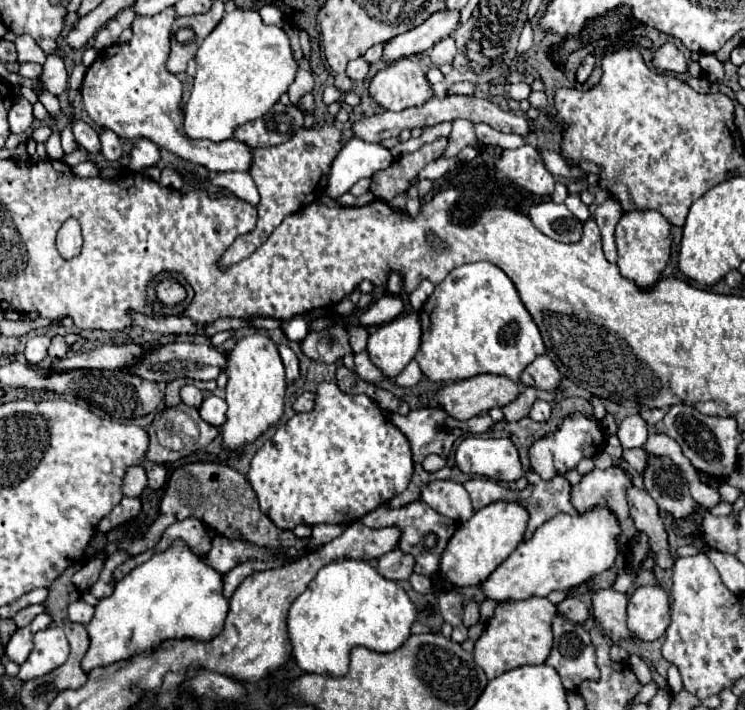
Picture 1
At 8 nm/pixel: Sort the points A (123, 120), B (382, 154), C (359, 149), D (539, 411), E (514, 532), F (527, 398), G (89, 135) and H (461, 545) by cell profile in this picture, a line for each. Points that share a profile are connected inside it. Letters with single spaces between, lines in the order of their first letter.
A
B C
D
E H
F
G

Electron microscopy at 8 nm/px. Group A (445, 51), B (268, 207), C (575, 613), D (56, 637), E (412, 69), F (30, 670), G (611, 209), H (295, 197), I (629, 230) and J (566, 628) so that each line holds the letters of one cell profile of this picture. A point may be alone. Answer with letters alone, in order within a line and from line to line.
A
B H
C
D F
E
G
I
J

